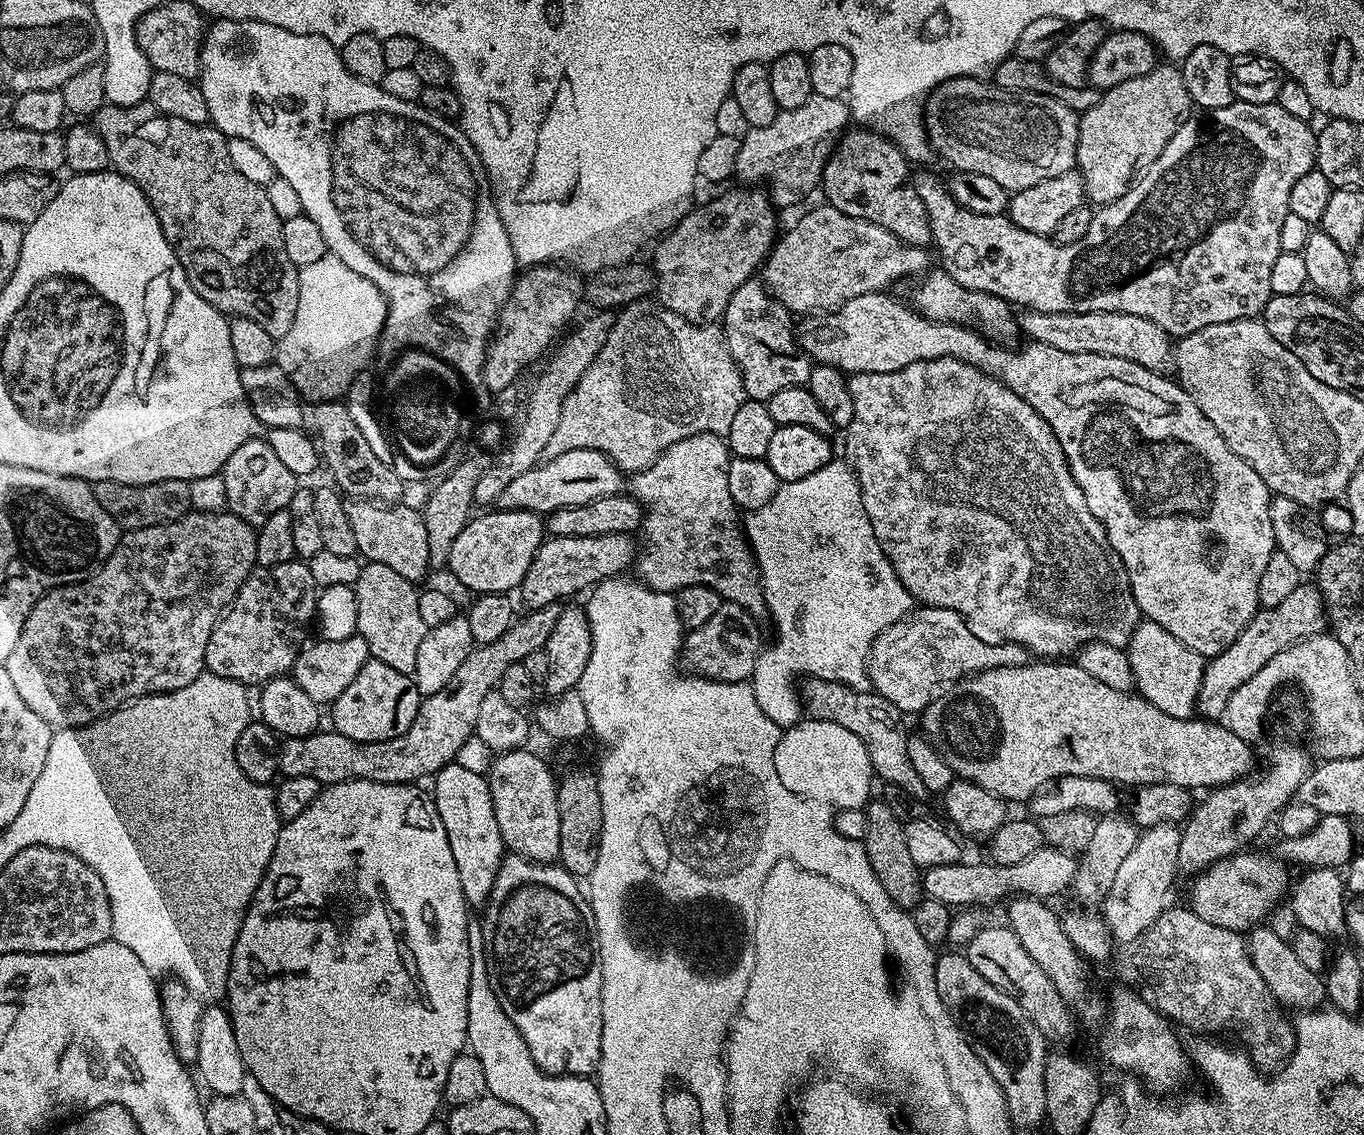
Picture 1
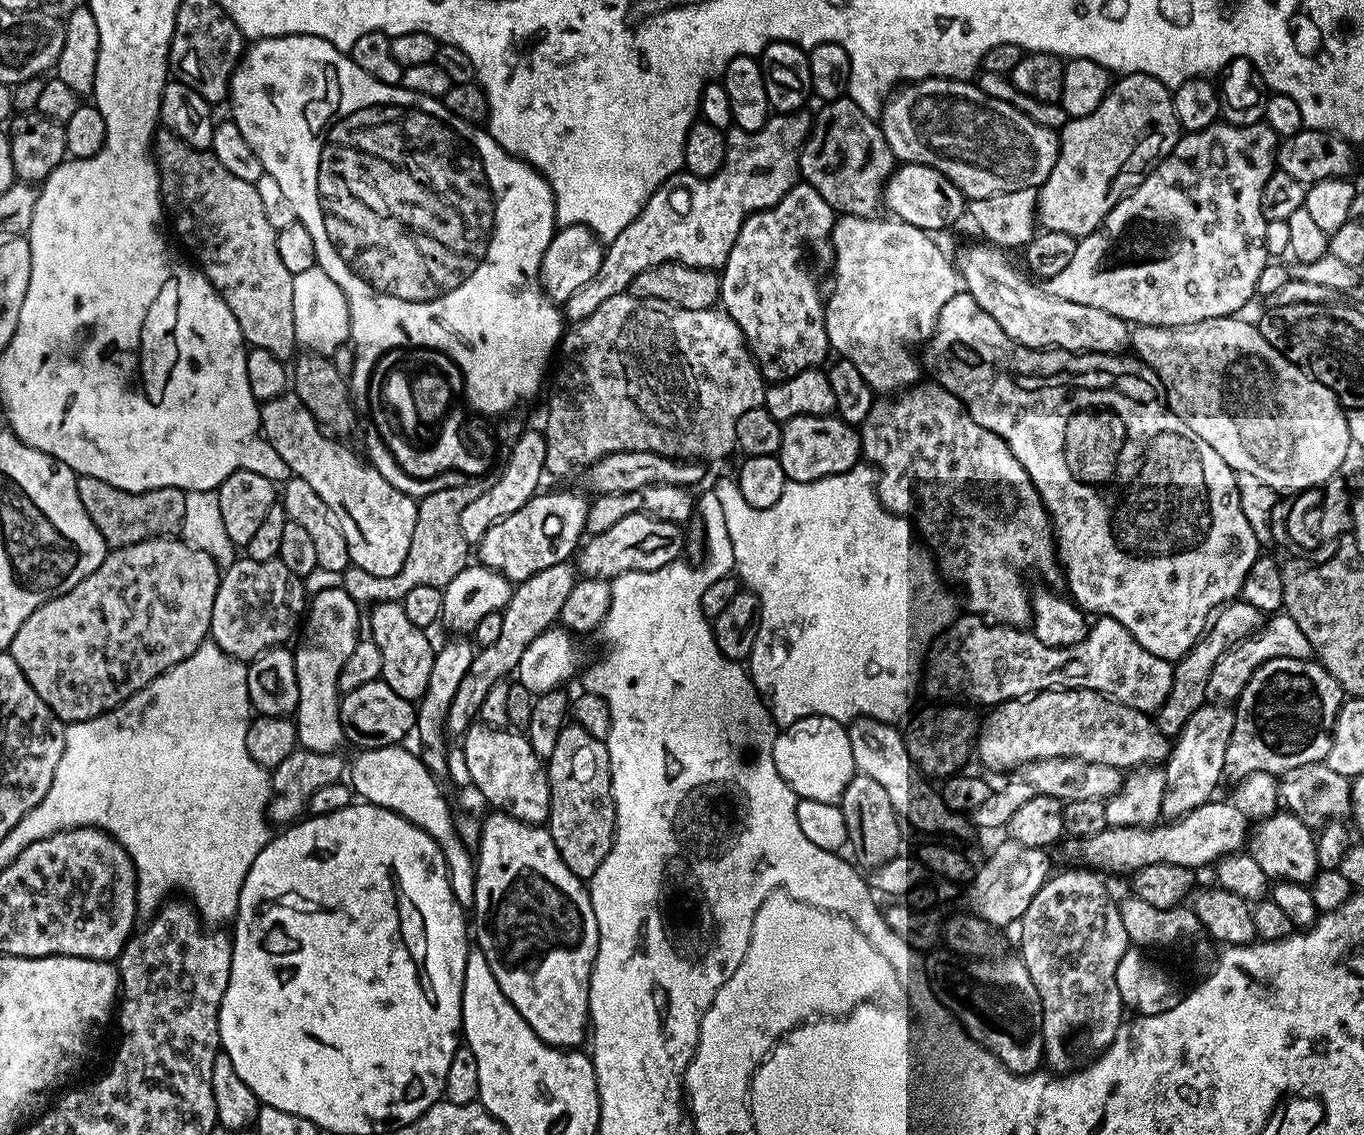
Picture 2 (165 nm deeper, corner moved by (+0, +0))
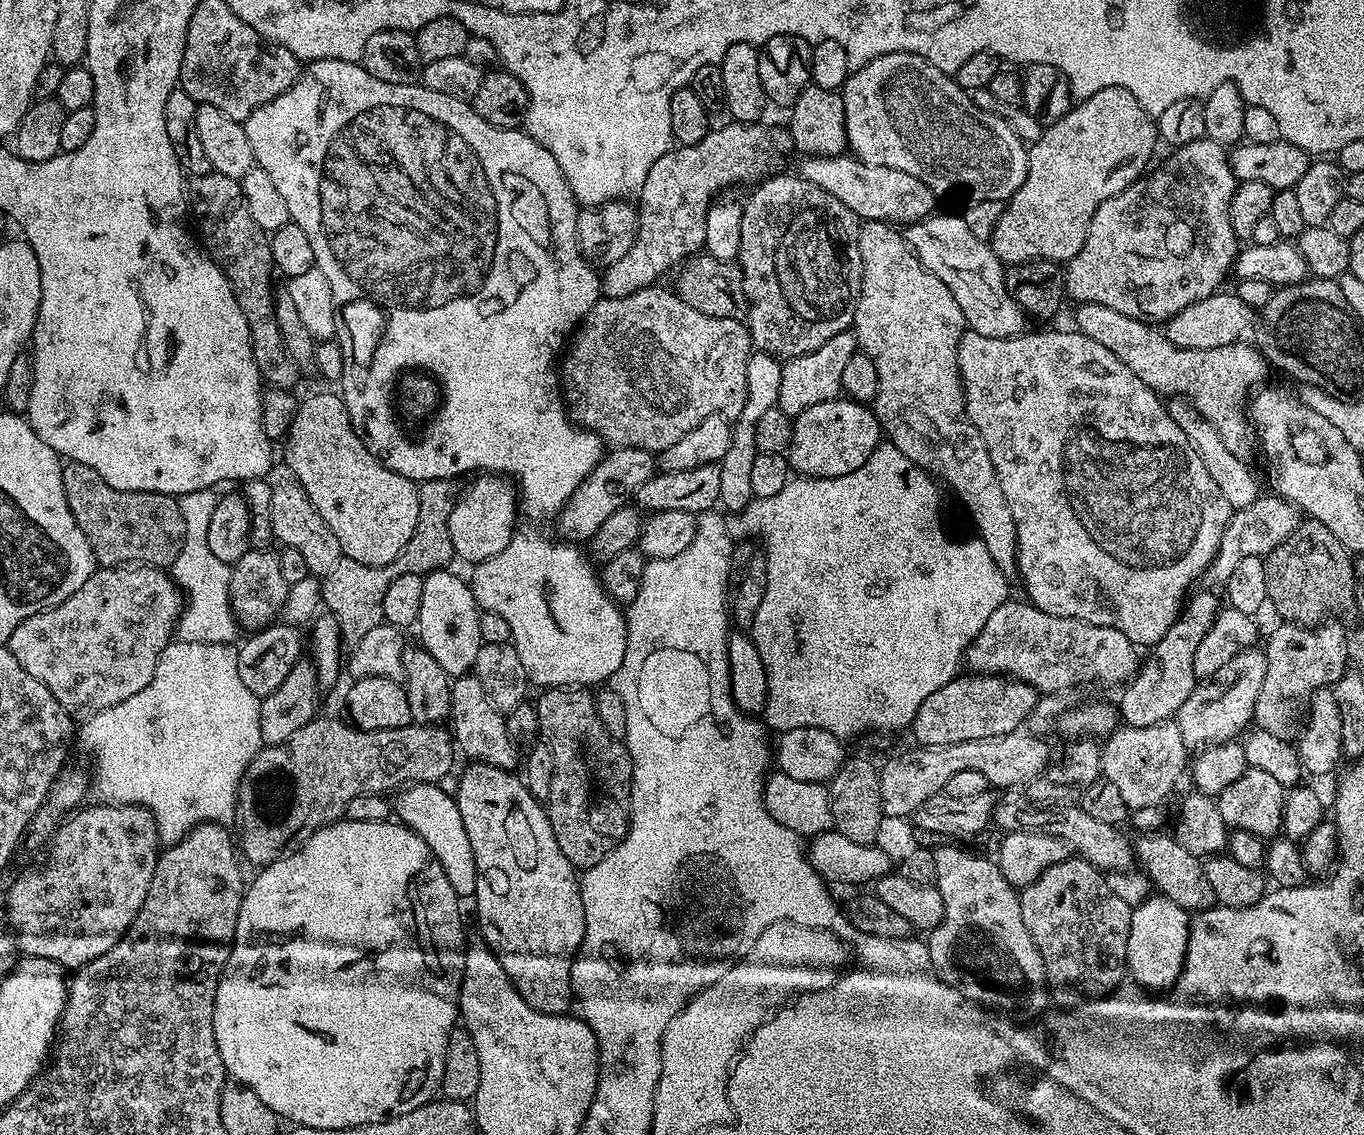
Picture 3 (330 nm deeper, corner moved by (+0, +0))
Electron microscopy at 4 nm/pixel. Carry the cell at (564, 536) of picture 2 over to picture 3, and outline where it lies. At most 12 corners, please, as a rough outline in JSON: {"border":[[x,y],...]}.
{"border":[[612,448],[564,504],[559,539],[587,542],[657,468]]}

